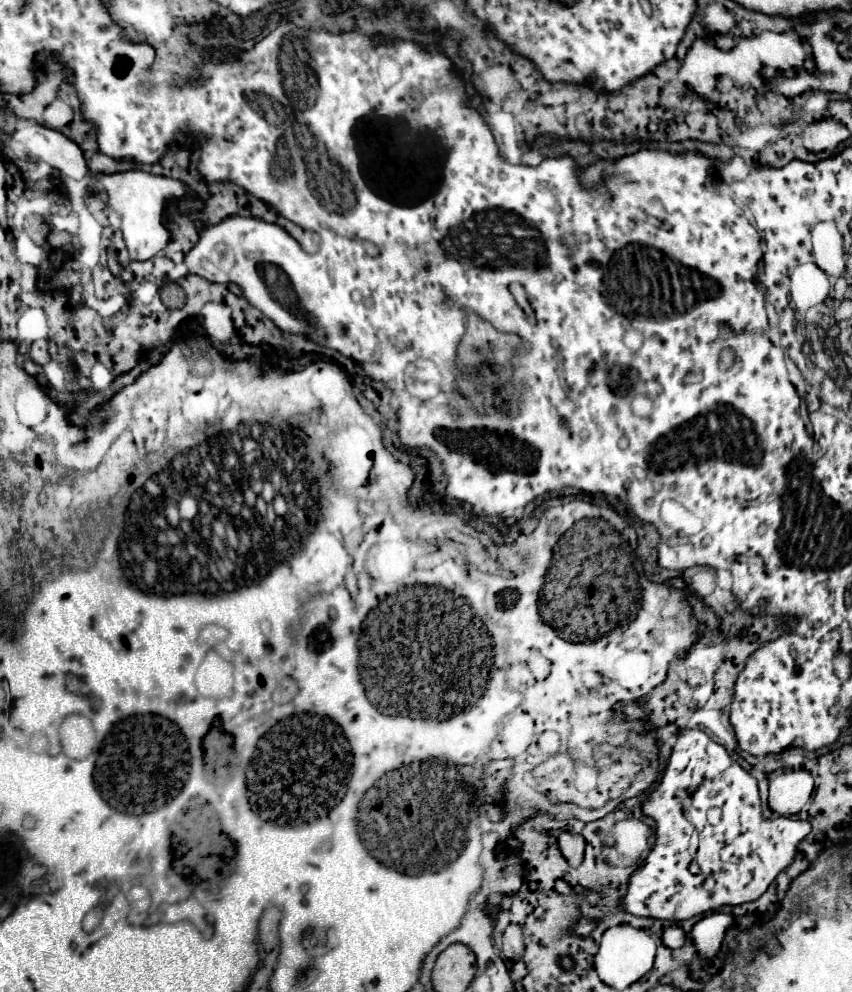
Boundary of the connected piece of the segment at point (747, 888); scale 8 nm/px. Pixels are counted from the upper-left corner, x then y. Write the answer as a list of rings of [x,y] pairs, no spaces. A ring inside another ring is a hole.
[[[686,729],[678,737],[678,743],[674,745],[670,755],[670,763],[656,791],[652,791],[642,803],[642,811],[656,821],[656,845],[650,851],[650,857],[646,857],[646,861],[630,877],[628,893],[624,897],[624,909],[634,915],[668,921],[684,921],[694,915],[714,911],[722,905],[740,905],[758,899],[776,879],[776,875],[794,861],[798,843],[810,833],[808,821],[791,820],[782,816],[779,819],[764,819],[760,813],[756,779],[736,761],[732,761],[722,745],[714,743],[700,729]],[[712,807],[722,809],[722,821],[718,825],[710,825],[706,819],[706,813]],[[694,831],[700,833],[696,855],[690,847]],[[692,859],[698,861],[700,875],[692,875],[688,871]]]

